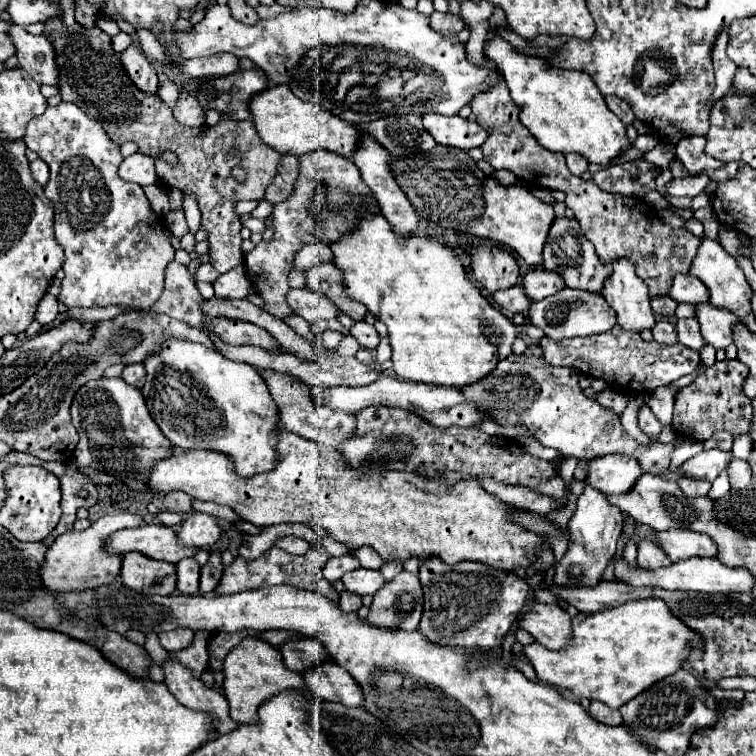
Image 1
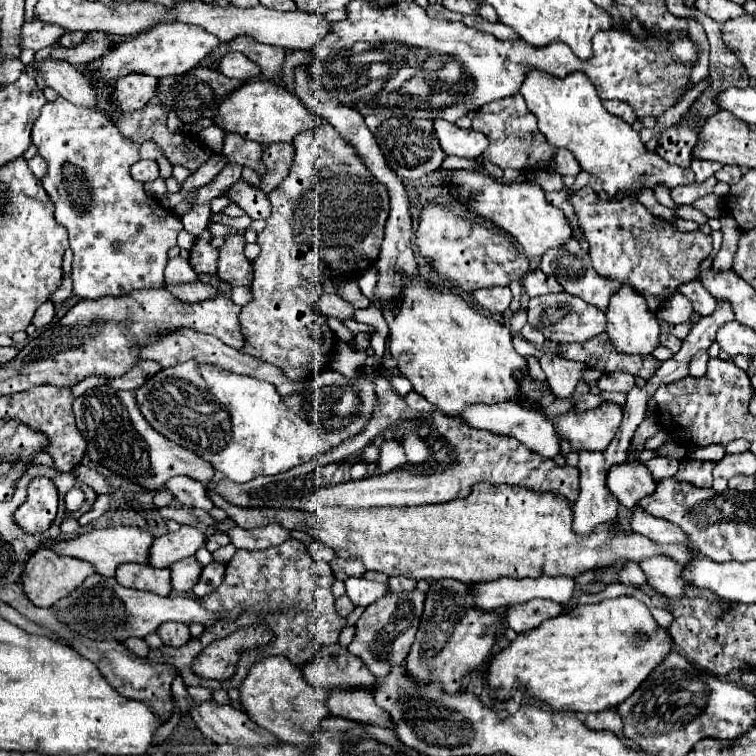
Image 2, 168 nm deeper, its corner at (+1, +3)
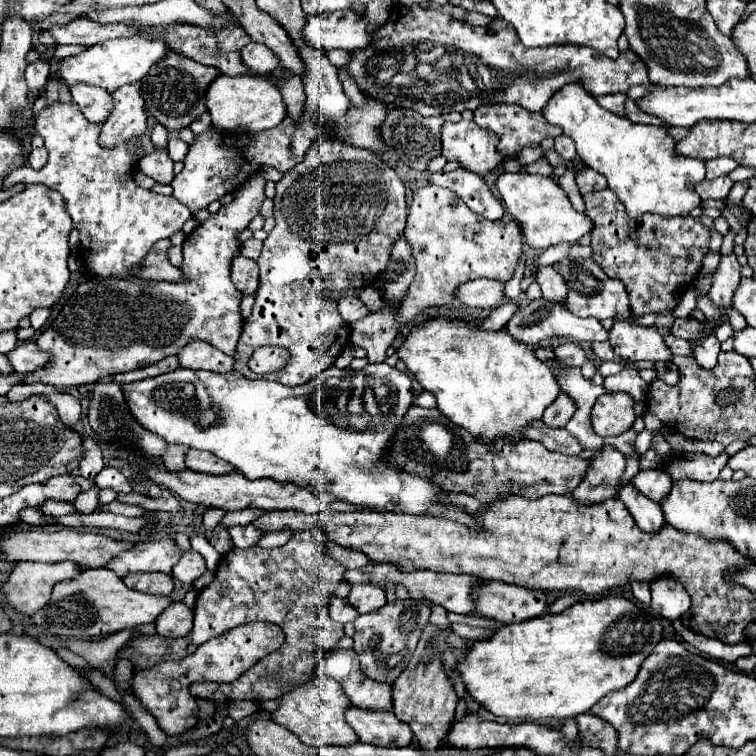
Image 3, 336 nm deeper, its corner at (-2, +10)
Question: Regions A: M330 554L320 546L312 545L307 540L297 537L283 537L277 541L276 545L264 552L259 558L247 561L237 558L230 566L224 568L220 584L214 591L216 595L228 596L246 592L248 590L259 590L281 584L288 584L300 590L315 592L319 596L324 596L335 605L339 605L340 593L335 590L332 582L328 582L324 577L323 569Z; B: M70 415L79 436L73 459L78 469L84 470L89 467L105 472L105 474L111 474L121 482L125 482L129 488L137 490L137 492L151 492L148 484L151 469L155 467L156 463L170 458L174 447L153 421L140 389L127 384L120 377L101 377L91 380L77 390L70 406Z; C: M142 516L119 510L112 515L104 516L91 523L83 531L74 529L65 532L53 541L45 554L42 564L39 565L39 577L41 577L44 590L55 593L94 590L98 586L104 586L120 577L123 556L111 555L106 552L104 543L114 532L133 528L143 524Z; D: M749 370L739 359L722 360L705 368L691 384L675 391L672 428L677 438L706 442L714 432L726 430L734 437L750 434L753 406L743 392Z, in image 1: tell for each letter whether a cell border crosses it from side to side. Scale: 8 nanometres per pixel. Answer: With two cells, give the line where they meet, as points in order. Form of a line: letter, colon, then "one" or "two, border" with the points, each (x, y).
A: two, border (275, 545), (294, 554), (305, 553), (312, 545)
B: one
C: one
D: one

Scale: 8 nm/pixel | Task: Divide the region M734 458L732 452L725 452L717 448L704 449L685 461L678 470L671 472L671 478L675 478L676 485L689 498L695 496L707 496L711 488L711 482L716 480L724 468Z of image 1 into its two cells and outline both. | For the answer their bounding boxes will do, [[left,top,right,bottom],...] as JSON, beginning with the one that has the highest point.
[[671,448,734,482],[675,475,711,498]]

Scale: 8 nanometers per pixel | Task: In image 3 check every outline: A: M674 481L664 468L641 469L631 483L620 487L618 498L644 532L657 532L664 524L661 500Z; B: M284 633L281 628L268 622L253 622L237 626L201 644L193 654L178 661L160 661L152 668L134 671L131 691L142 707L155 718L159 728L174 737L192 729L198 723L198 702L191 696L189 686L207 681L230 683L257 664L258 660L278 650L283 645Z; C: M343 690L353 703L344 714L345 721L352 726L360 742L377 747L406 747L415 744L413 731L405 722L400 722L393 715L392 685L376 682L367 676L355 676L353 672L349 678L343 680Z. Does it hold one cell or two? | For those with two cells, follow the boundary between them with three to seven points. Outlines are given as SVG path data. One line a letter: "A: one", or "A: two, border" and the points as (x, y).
A: two, border (632, 483), (646, 497), (659, 503)
B: one
C: two, border (353, 706), (357, 705), (372, 710), (391, 711)

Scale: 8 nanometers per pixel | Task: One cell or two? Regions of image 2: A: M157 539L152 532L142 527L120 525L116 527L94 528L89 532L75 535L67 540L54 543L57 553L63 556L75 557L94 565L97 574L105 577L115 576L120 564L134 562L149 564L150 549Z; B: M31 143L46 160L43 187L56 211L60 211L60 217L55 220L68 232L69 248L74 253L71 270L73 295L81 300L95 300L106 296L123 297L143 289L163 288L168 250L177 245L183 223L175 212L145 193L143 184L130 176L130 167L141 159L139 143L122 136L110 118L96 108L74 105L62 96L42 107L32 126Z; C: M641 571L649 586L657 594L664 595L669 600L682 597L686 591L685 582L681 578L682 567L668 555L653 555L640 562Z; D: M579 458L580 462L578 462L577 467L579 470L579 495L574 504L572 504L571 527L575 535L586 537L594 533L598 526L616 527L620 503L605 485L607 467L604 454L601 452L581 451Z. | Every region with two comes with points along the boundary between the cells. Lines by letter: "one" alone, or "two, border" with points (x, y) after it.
A: one
B: one
C: one
D: one

